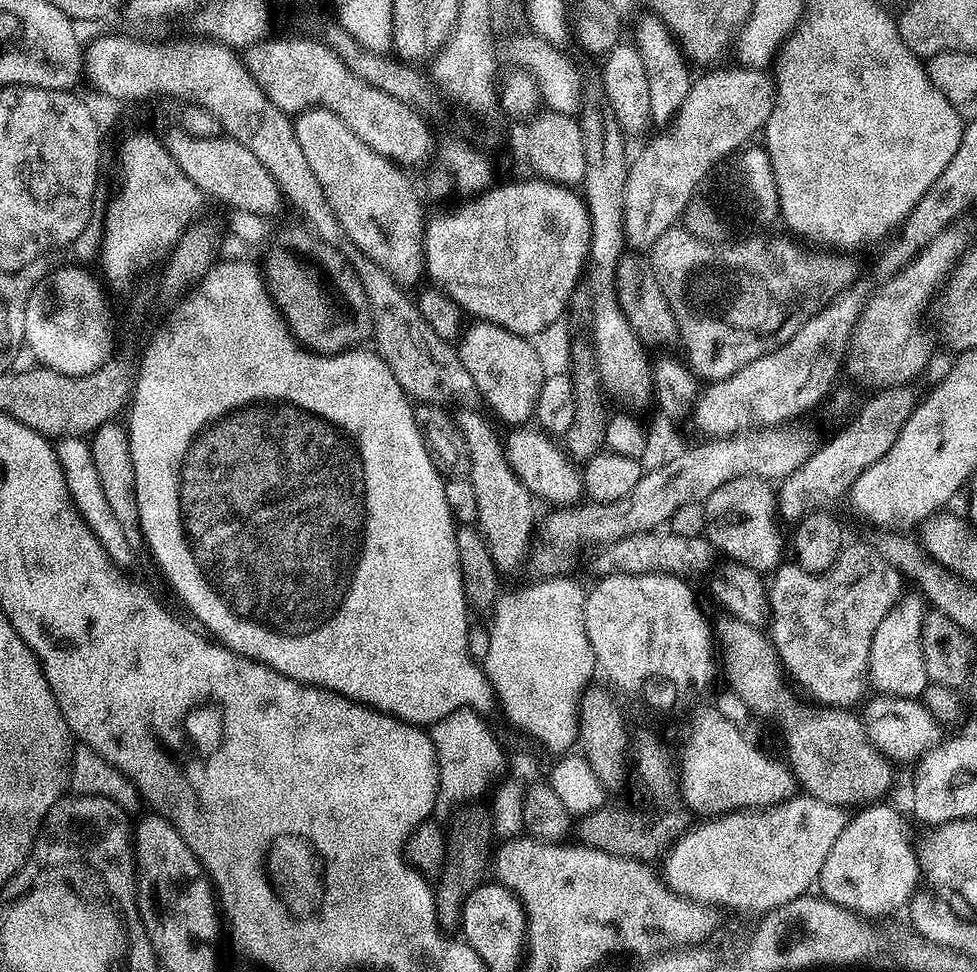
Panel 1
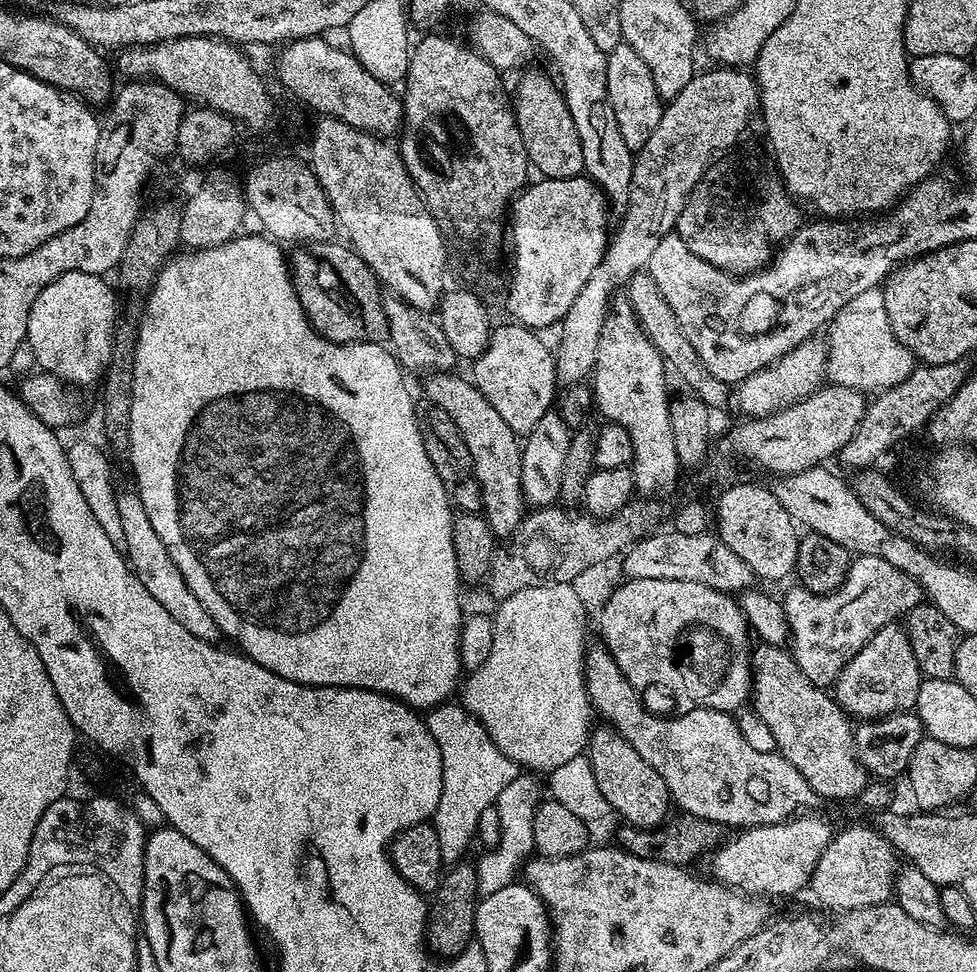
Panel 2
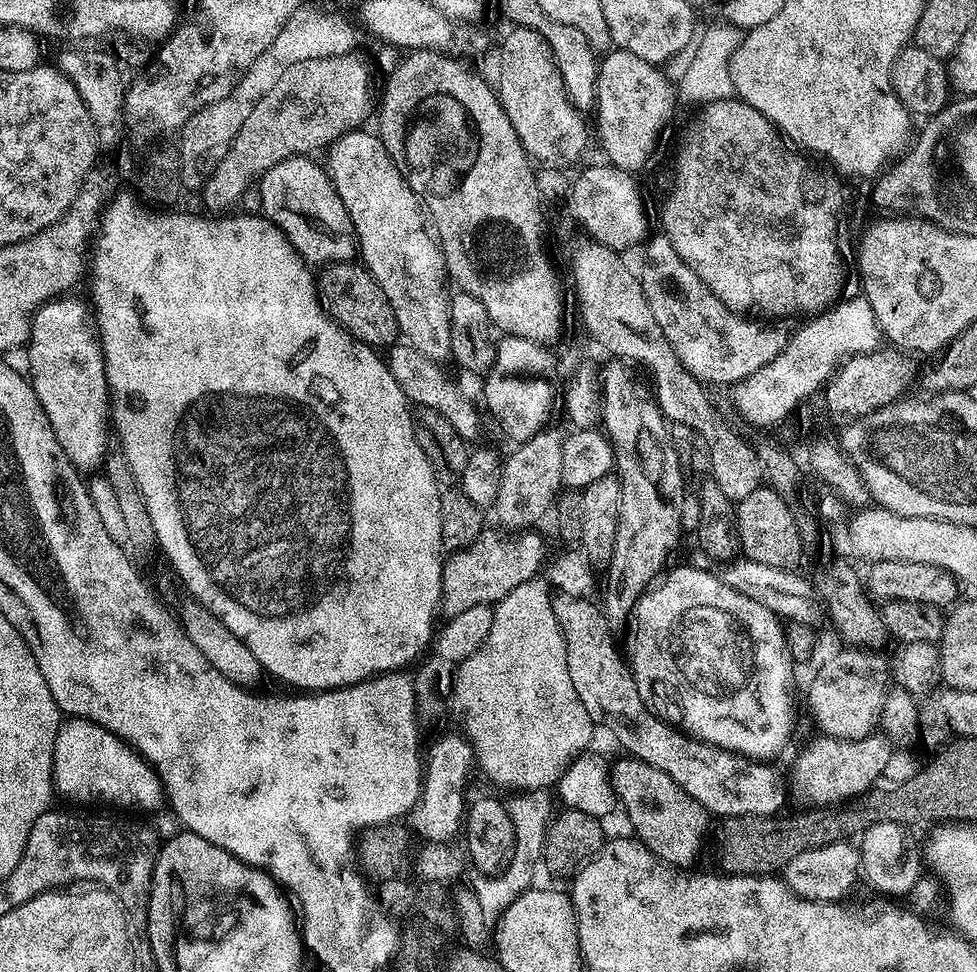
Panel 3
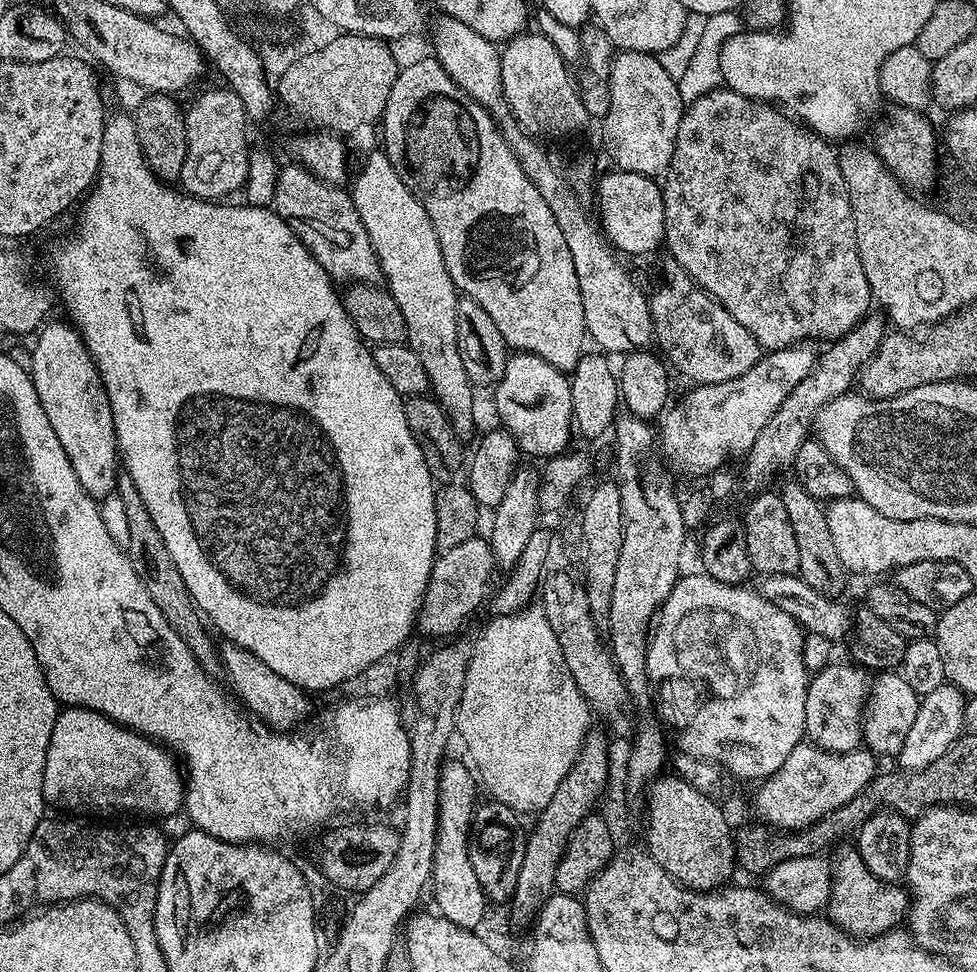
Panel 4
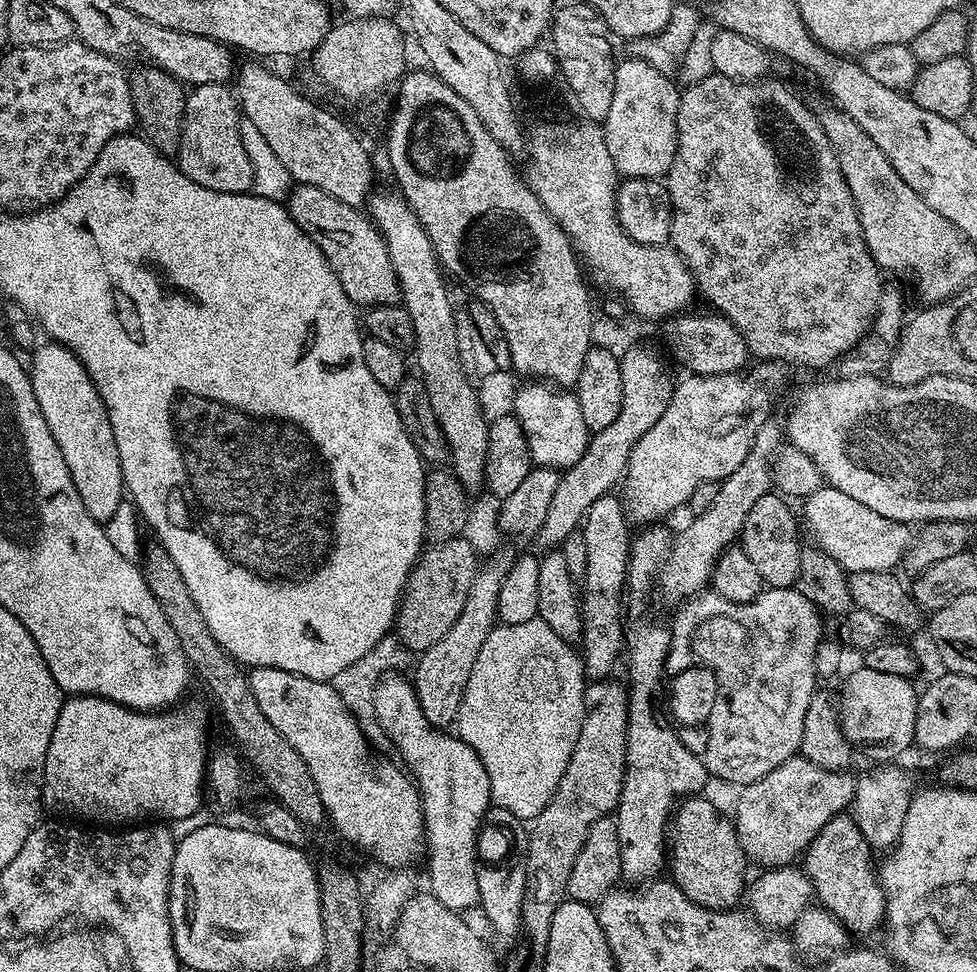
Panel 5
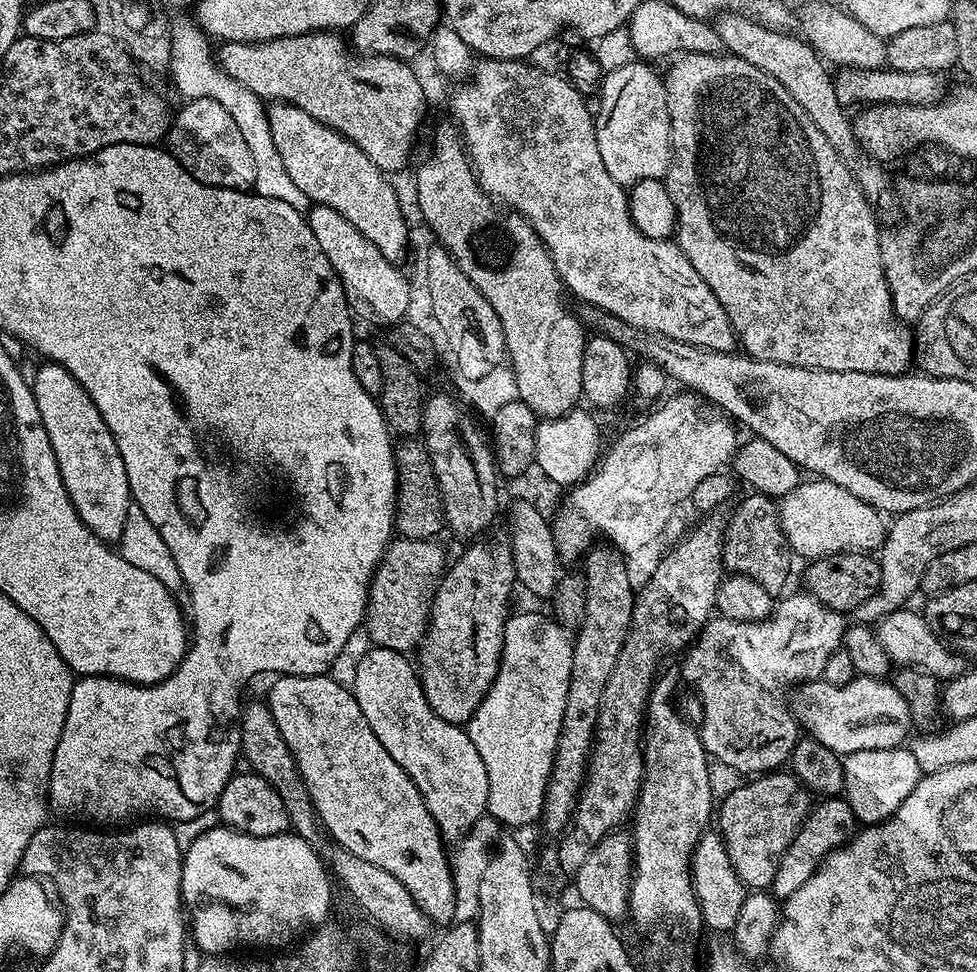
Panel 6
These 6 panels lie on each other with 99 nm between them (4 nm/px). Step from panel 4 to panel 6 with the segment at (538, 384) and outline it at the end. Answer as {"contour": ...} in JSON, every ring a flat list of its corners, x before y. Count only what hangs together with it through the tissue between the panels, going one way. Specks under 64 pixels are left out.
{"contour":[[570,411,562,418,540,420,536,426,535,467,537,469,540,467,541,474,556,484,575,486,587,480,602,456,600,428,596,425,595,418,591,416,593,413,580,411]]}

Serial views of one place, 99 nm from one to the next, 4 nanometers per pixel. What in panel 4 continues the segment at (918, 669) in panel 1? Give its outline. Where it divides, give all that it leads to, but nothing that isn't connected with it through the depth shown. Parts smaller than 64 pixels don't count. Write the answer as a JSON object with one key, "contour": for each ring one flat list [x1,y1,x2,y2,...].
{"contour":[[855,663,827,664,808,681,804,731,807,739,827,752,853,752,862,744,862,721,870,676]]}

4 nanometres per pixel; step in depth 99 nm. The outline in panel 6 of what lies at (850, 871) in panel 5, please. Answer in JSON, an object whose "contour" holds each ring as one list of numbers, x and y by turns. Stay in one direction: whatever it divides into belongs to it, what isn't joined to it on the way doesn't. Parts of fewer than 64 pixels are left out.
{"contour":[[840,796,821,799,809,811,808,817,802,822,798,834,790,842,788,849,780,855,776,873,772,878,771,895,780,902,787,900,790,894,794,894,794,890,798,890,798,886,802,886,802,882,806,882,806,878,816,873,820,863,834,849,844,847,857,831,858,821,847,800]]}

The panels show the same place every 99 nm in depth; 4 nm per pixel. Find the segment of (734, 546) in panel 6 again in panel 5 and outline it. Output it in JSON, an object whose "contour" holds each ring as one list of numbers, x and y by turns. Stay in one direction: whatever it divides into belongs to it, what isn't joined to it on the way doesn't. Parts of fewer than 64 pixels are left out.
{"contour":[[775,491,758,498,754,510,750,510,746,518,742,533,742,547,746,554,750,554,754,566,758,566,758,574,762,574,765,585,773,588,790,588,800,580,801,525,798,523,797,513,795,516,788,509,787,503,789,501]]}

